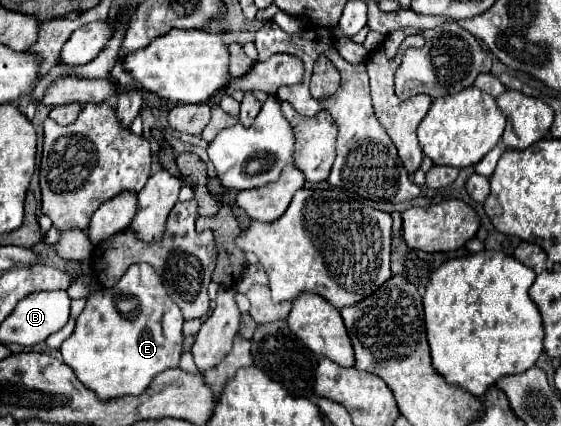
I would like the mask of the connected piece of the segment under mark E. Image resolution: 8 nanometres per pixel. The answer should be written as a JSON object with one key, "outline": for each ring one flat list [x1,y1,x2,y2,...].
{"outline":[[135,264,113,286,99,290,87,298,85,310,77,318,73,334,61,344,63,362,71,366,75,376,103,400,115,400,123,396,139,396,151,384,153,376,179,366,183,344,183,314,179,306,169,298,159,274,151,264]]}

